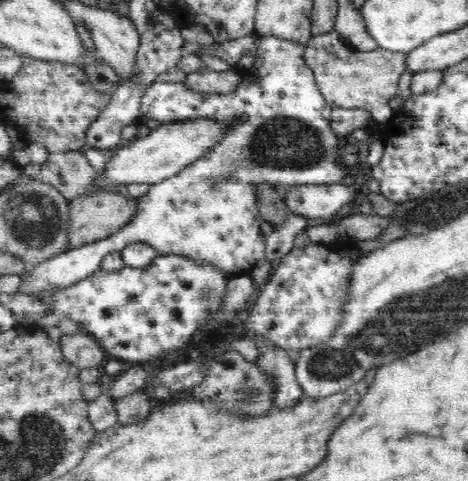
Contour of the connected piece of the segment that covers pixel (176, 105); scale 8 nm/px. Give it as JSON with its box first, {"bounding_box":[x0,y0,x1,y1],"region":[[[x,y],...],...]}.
{"bounding_box":[20,34,348,300],"region":[[[256,34],[255,47],[257,53],[250,71],[252,81],[241,81],[234,93],[209,94],[194,91],[182,82],[157,81],[146,91],[141,99],[142,117],[155,119],[162,126],[213,119],[225,125],[223,138],[194,163],[182,168],[176,175],[150,186],[146,195],[138,196],[134,217],[109,238],[74,247],[74,250],[65,250],[64,253],[58,253],[27,269],[20,275],[20,293],[30,296],[32,300],[38,300],[43,294],[68,290],[96,273],[98,267],[101,267],[102,259],[110,254],[120,254],[132,245],[153,247],[163,257],[182,257],[194,263],[210,263],[224,273],[234,271],[232,277],[251,275],[236,271],[252,271],[256,261],[263,259],[265,254],[265,238],[260,232],[262,219],[257,209],[256,185],[271,185],[271,188],[284,198],[301,186],[342,184],[348,177],[344,165],[338,161],[342,139],[338,139],[330,128],[332,108],[328,107],[324,96],[318,90],[315,75],[305,62],[305,44],[275,35]]]}

